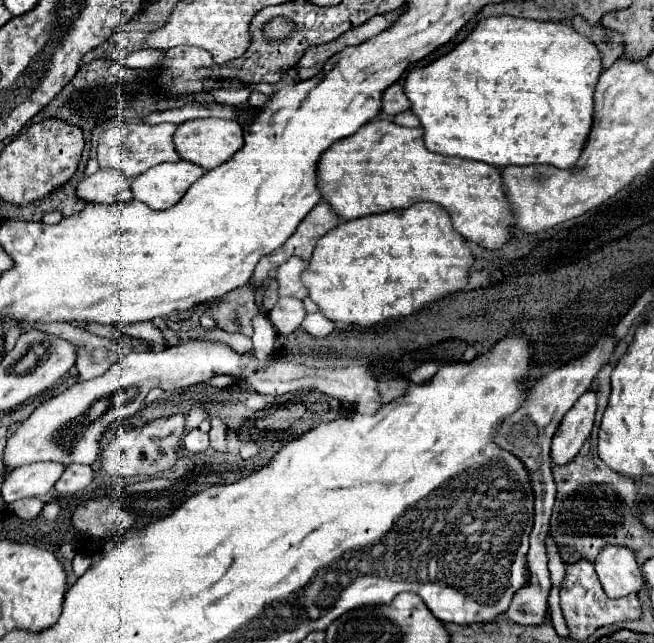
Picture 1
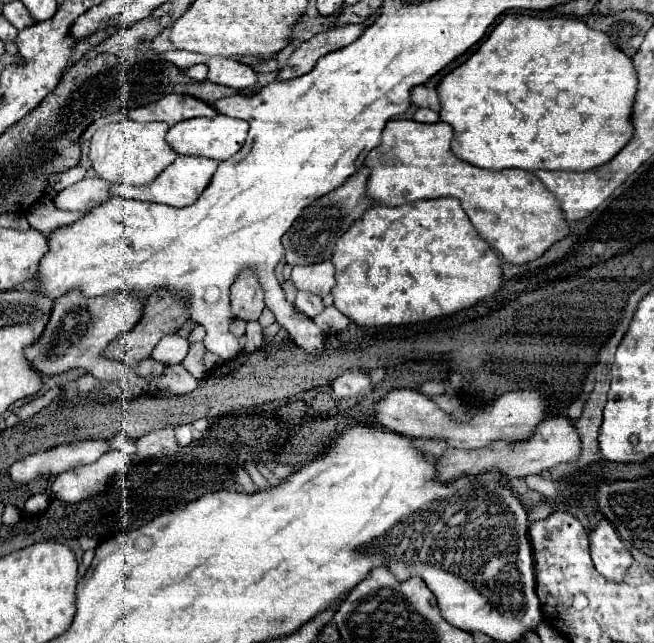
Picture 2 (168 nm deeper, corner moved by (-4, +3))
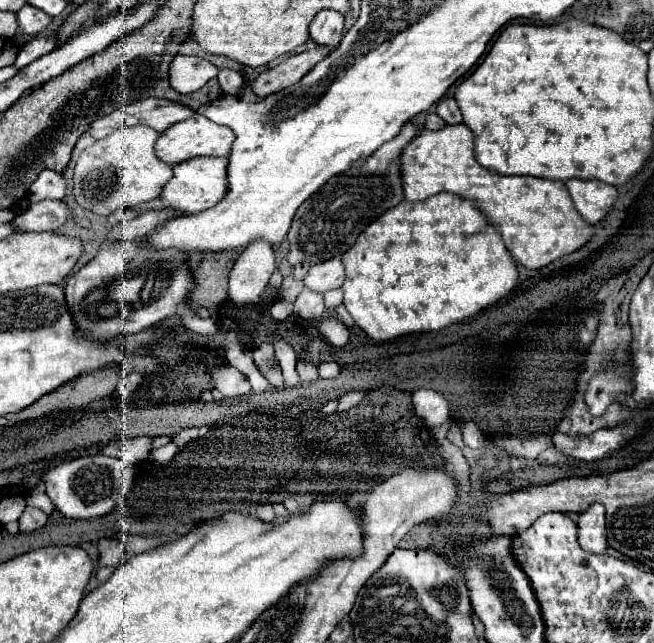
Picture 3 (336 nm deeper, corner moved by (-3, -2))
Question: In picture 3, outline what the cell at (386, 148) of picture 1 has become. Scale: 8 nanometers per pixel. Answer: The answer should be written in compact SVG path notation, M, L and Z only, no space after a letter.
M447 125L439 131L421 129L401 155L405 199L423 201L441 191L475 199L479 209L501 231L513 259L527 269L541 269L591 241L595 233L573 207L563 181L491 173L477 163L473 139L475 135L467 125Z

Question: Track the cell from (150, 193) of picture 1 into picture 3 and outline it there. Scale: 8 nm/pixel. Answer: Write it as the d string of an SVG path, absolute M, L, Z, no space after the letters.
M195 157L173 167L175 175L161 195L165 207L175 207L183 213L201 213L217 205L227 195L227 165L229 157Z

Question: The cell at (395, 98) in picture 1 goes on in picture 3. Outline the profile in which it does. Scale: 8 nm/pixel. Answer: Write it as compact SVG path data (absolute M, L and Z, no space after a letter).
M443 97L437 105L437 115L441 119L445 119L449 125L457 125L457 123L463 123L463 115L459 111L459 105L453 97Z

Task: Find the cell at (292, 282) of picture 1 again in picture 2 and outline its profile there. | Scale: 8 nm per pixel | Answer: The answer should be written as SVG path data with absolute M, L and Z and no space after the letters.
M330 260L310 266L294 266L290 280L298 290L308 290L316 296L326 296L334 286L334 266Z

